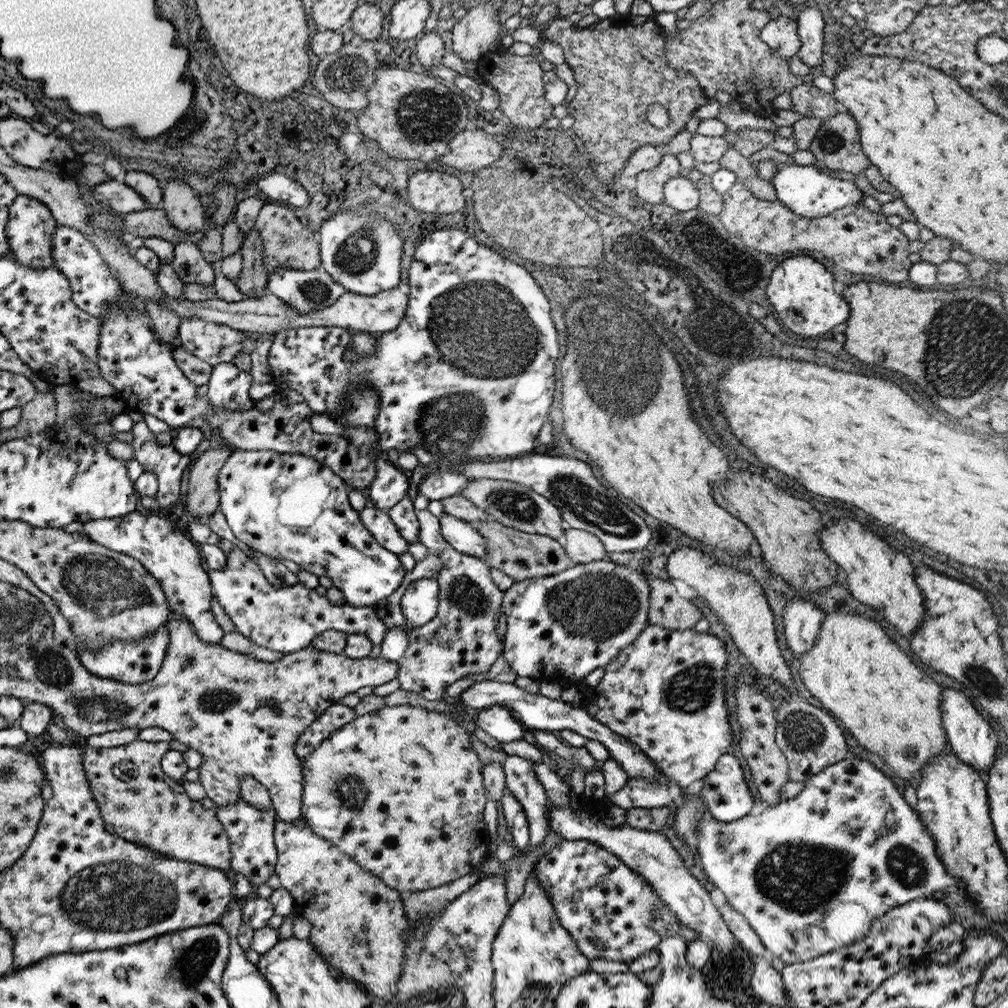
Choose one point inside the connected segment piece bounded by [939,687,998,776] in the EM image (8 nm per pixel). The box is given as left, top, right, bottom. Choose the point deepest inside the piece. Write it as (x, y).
(968, 735)

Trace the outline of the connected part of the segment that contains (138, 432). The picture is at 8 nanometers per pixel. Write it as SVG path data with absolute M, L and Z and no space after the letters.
M143 420L134 422L130 432L133 436L130 442L132 458L141 464L143 471L156 474L158 510L166 512L179 498L180 478L190 462L189 456L177 453L171 444L158 445L155 442L156 434L147 429Z

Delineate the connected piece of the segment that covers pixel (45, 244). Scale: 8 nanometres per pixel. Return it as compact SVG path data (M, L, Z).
M17 195L8 206L5 236L7 237L9 248L18 262L29 268L54 268L54 260L52 260L51 256L51 236L55 232L55 226L57 226L55 220L52 218L49 209L42 202L23 195Z

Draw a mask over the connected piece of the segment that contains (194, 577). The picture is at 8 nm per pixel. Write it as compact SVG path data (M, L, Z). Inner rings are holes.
M135 510L122 517L87 521L82 523L81 534L115 553L128 555L143 564L145 571L161 586L171 616L185 617L199 641L218 645L223 632L211 613L212 589L209 574L202 568L199 550L163 514L141 514Z

